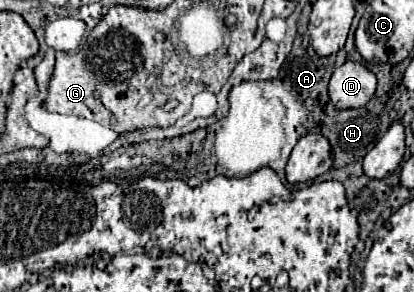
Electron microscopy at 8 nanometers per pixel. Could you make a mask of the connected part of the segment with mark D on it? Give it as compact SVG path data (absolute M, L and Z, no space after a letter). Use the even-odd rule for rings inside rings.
M345 61L329 81L329 99L337 109L355 109L369 103L375 95L375 75L357 61Z

